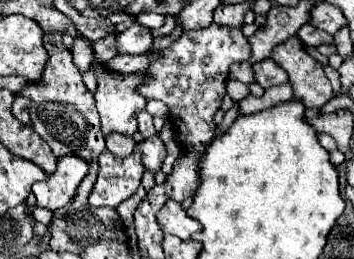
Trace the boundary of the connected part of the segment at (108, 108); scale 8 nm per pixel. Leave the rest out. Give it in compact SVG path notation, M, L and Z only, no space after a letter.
M96 60L92 64L98 76L98 90L94 98L102 120L104 136L110 134L132 136L136 132L134 114L138 114L146 106L146 100L134 92L136 86L142 84L142 76L140 74L118 76L106 72Z

